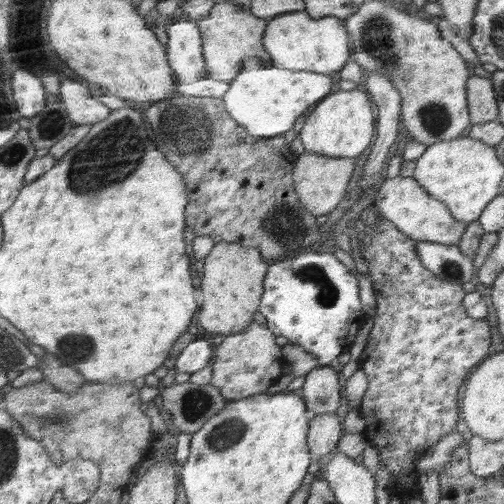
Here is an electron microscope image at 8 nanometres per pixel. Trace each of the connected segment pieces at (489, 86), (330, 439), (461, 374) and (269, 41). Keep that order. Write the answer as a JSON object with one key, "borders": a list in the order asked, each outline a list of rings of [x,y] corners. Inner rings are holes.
{"borders":[[[[472,76],[469,81],[469,109],[474,124],[485,123],[497,118],[496,95],[492,80]]],[[[336,414],[315,415],[310,423],[309,447],[314,456],[328,454],[340,440],[342,424]]],[[[374,204],[372,208],[379,218],[379,224],[366,224],[366,228],[374,229],[366,231],[362,264],[368,266],[377,306],[376,314],[371,318],[371,333],[359,358],[359,368],[366,373],[368,383],[358,409],[365,420],[364,438],[379,450],[380,463],[390,471],[390,490],[403,502],[414,495],[411,493],[420,492],[421,474],[416,472],[416,460],[444,434],[448,434],[452,428],[456,430],[458,390],[490,350],[490,328],[482,328],[482,322],[476,322],[465,311],[466,294],[461,285],[434,276],[417,257],[417,241],[394,228]]],[[[305,11],[271,19],[269,28],[265,30],[264,45],[274,66],[282,66],[282,68],[290,68],[294,71],[336,75],[336,70],[340,70],[350,56],[348,32],[342,26],[342,19],[334,16],[314,19],[310,18]]]]}

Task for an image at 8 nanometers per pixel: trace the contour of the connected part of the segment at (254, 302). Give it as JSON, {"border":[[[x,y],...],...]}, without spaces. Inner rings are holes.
{"border":[[[221,241],[206,260],[206,274],[202,286],[202,300],[206,304],[200,310],[200,324],[208,333],[237,335],[252,322],[254,312],[258,310],[260,296],[264,295],[264,280],[268,264],[262,260],[262,255],[256,248],[242,248],[240,242]]]}

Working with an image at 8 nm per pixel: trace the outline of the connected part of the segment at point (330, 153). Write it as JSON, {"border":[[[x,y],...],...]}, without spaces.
{"border":[[[339,90],[324,100],[309,116],[297,135],[302,140],[305,153],[332,158],[357,158],[374,138],[374,110],[370,98],[360,90]]]}

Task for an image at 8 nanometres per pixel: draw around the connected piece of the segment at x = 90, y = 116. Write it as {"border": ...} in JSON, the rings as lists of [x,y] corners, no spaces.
{"border":[[[64,80],[62,82],[61,96],[70,116],[78,125],[98,124],[110,118],[112,108],[108,108],[97,98],[92,96],[90,88],[84,82]]]}

